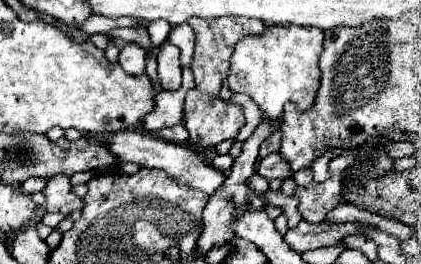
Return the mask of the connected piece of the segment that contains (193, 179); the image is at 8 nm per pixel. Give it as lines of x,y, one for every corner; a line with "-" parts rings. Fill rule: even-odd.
117,131
113,133
113,139
105,145
107,151
111,151
115,155
115,159
119,163
137,163
141,167
157,167
167,171
171,177
175,177
181,185
185,187
195,187
207,195
215,193
215,189
225,181
225,173
217,171
211,165
205,165
193,151
189,151
183,145
177,143
169,143
165,139
153,137
149,133
137,133
137,131

